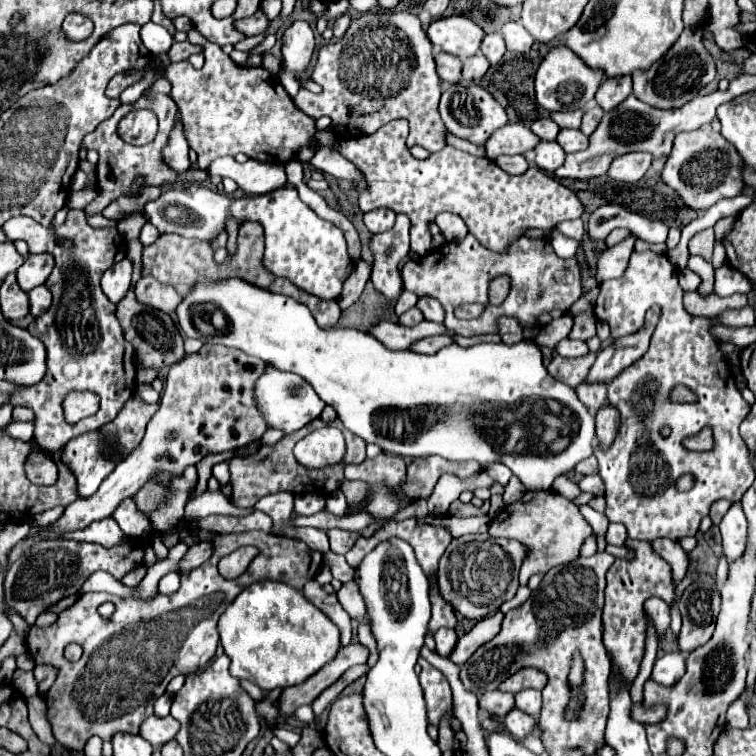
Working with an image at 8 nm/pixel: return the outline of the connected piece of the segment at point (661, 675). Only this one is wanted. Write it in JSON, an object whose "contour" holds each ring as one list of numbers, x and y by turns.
{"contour":[[667,653,655,661,649,679,663,687,671,687,675,681,679,681,679,677,683,677,683,673,685,657,681,653]]}

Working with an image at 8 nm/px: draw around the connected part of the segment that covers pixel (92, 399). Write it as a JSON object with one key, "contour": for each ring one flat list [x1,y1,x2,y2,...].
{"contour":[[71,391,63,399,63,411,67,421,81,421,95,415,99,409,99,395,91,391]]}

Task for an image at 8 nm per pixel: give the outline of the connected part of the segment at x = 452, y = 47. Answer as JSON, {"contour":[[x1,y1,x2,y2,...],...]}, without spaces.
{"contour":[[461,15,433,19,427,29,427,37,433,45,439,45,443,51,461,59,471,57,479,51,483,35,485,33,479,25]]}

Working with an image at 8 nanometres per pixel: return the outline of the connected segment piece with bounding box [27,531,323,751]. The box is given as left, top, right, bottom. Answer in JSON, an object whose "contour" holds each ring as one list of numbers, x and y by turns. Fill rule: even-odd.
{"contour":[[241,533,241,535,213,535,211,539,213,555,209,561,205,561,199,569,193,569,187,575,181,575,181,589,173,593,171,597,157,595,151,603,137,601,137,599,119,599,109,593,85,593,81,595,71,607,59,613,57,621,45,629,31,627,27,635,27,651,39,665,55,665,57,679,53,687,45,695,47,703,47,721,51,723,53,737,71,751,83,751,83,745,89,737,99,735,103,741,111,741,115,733,139,733,141,721,145,721,149,715,153,715,153,703,155,697,161,697,165,693,165,687,175,675,187,675,197,669,203,669,215,655,219,647,219,631,217,621,225,613,225,609,235,601,235,597,257,581,279,581,293,589,303,589,303,585,311,579,315,579,317,571,321,569,323,555,319,551,309,549,303,541,277,537,273,533],[241,545,255,545,259,549,259,555,251,561,247,571,237,579,223,579,217,573,217,561,223,555,229,555],[105,601,115,603,113,621,105,623,97,615,97,607],[69,643,79,643,83,647,83,657,77,663,69,663,63,657,63,649]]}

